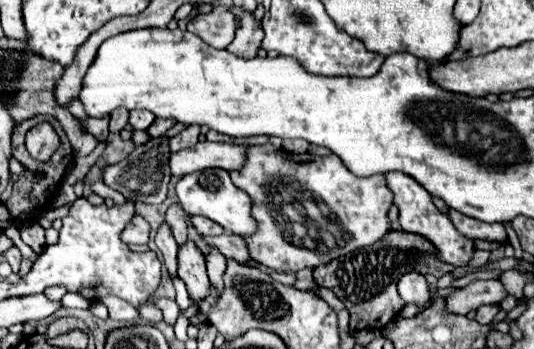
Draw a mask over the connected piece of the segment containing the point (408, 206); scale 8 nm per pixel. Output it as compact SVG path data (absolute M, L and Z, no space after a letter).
M388 173L386 181L388 181L388 187L394 193L394 203L400 209L400 225L402 225L402 229L408 231L408 233L422 235L424 239L428 239L436 247L436 251L440 255L440 261L450 263L454 267L466 267L468 261L472 259L472 253L474 253L474 241L456 231L456 227L452 225L450 217L442 215L436 209L436 205L432 203L432 195L420 183L412 181L412 177L404 177L404 173Z

